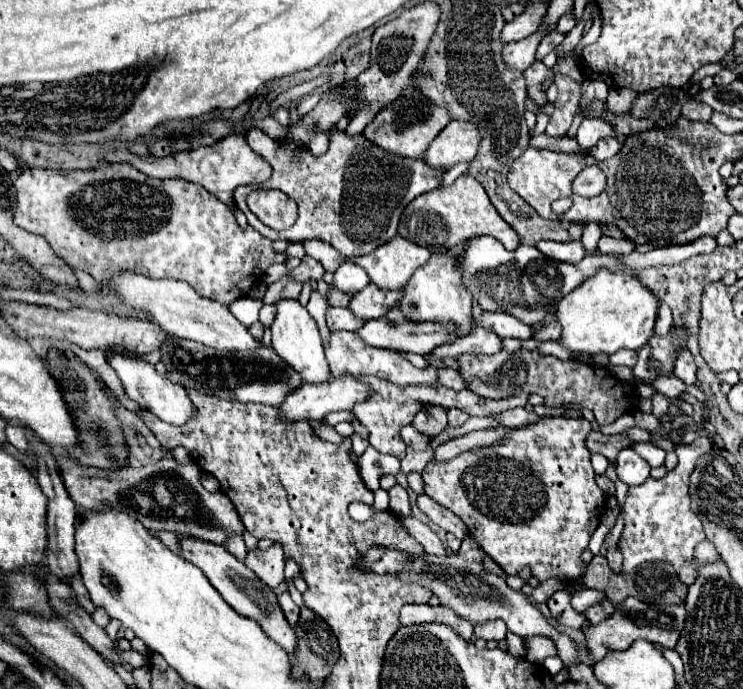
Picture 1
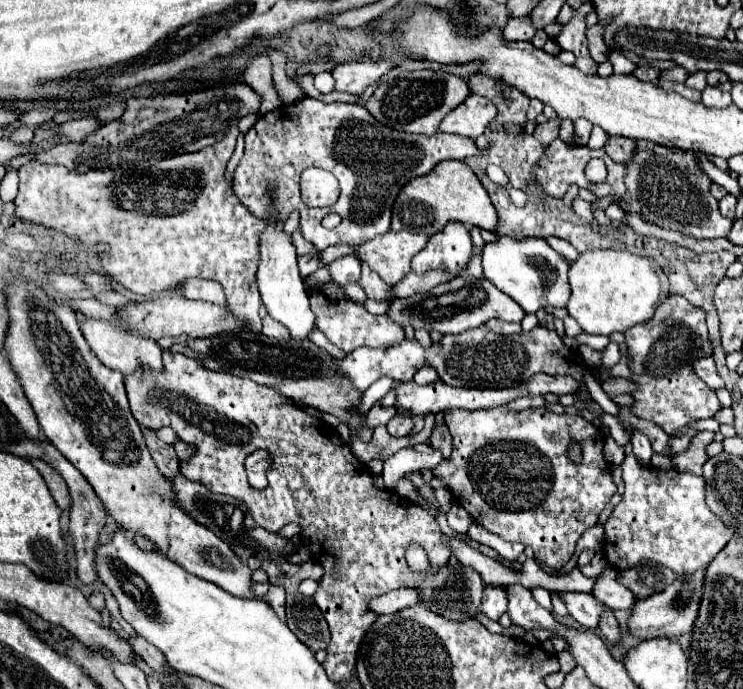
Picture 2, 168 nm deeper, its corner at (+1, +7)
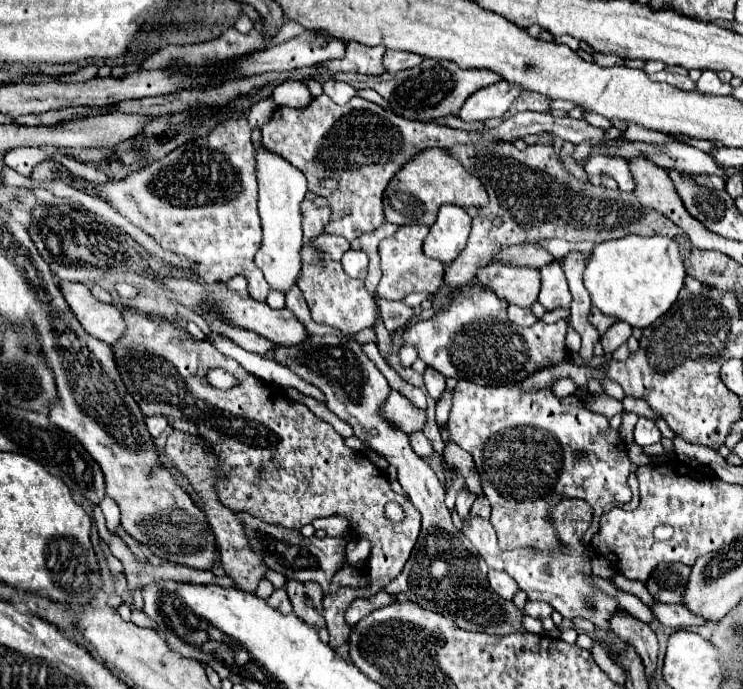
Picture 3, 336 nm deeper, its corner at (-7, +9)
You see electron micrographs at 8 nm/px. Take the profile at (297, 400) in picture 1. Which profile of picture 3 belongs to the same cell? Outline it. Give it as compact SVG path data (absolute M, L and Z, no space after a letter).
M474 287L472 293L462 293L450 309L438 311L428 321L418 321L414 327L406 329L402 335L402 345L412 345L418 351L418 359L422 359L428 367L438 369L444 377L454 379L470 379L476 381L476 385L514 385L524 381L528 375L550 367L552 363L558 365L568 357L568 349L564 343L566 337L566 321L558 321L554 325L546 325L544 321L538 321L532 327L516 327L510 321L506 321L506 303L496 299L494 293L484 291L480 287Z

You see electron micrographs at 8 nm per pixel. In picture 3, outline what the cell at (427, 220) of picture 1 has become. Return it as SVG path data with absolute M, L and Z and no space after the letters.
M428 149L416 155L416 159L408 161L404 169L400 169L392 183L388 185L384 193L384 215L388 223L396 225L426 225L432 227L432 221L436 221L436 213L440 205L458 205L458 207L476 207L482 209L488 205L488 193L478 177L472 177L452 157L448 151L442 149Z

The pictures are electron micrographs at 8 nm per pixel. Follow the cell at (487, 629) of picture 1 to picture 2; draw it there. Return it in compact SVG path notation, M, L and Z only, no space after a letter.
M486 585L484 587L484 597L482 597L482 611L486 617L490 619L498 619L508 607L508 599L506 599L506 591L504 587L494 587L494 585Z

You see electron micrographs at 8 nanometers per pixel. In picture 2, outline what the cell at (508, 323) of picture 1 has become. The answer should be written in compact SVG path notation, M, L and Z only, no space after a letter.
M466 271L458 275L456 279L442 283L434 287L432 291L424 295L414 295L408 299L396 299L390 305L388 317L402 327L412 325L414 329L424 327L428 331L438 331L438 333L462 333L466 329L478 327L486 323L492 317L504 319L504 321L522 321L524 319L524 309L508 295L504 295L496 285L492 285L486 277L472 277Z

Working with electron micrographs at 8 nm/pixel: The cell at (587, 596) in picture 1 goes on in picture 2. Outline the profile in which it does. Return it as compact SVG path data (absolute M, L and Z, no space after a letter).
M606 567L602 571L602 575L598 577L598 583L594 585L592 595L600 599L604 605L608 605L612 611L614 609L628 611L636 603L636 597L632 595L632 591L616 581L616 571L612 571L612 567Z

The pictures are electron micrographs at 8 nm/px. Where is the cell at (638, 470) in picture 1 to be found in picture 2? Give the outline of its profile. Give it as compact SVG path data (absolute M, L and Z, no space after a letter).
M636 431L634 433L634 437L632 437L632 445L634 445L634 455L638 457L638 459L644 459L644 461L650 461L650 457L652 457L652 443L650 443L650 439L642 433L642 431Z

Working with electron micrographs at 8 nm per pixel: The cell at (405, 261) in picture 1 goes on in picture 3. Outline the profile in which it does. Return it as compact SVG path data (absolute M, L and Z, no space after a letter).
M406 225L400 227L392 237L384 239L378 247L380 263L382 263L382 283L378 283L376 293L384 299L404 299L410 293L426 291L434 295L444 281L444 265L440 261L428 259L422 253L422 241L428 235L428 227L424 225Z

